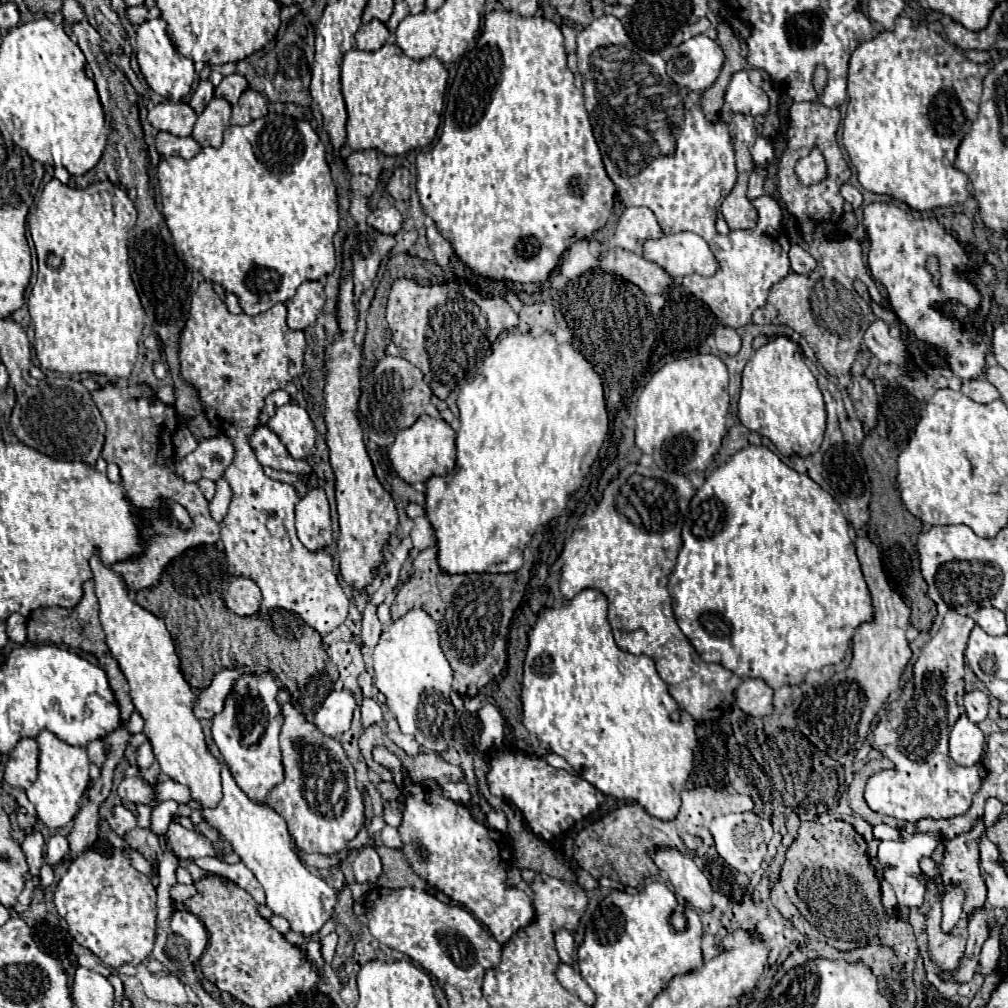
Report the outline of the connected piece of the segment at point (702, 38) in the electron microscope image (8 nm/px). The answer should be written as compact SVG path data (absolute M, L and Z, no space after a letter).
M696 35L674 49L668 61L668 75L682 87L692 91L708 89L724 63L724 53L716 41L706 35Z

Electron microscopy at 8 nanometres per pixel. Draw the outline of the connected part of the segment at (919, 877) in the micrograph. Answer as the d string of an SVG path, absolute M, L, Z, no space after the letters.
M908 839L908 841L880 841L878 847L878 861L884 865L884 879L892 885L898 905L900 907L922 907L924 893L926 893L926 881L924 873L918 865L918 851L914 847L922 847L920 839Z

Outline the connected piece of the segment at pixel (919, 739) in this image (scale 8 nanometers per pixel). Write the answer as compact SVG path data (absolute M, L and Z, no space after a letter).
M948 611L944 625L922 649L914 665L912 691L910 683L900 697L886 707L886 715L874 729L874 747L896 767L876 773L868 779L864 799L876 813L904 821L922 817L954 817L970 809L972 795L982 783L982 763L974 767L958 767L948 755L948 735L956 719L962 715L962 695L944 689L948 679L964 679L964 649L968 635L976 623L956 611Z

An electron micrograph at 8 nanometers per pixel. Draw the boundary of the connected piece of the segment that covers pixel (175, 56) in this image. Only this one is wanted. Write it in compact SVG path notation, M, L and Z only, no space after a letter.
M162 17L144 21L138 27L138 31L136 31L136 57L138 57L138 65L140 65L140 71L146 79L146 83L158 95L166 97L168 101L182 101L190 95L194 75L196 75L194 63L192 63L192 59L188 59L176 51L176 47L172 45L172 41L168 37L166 21Z

